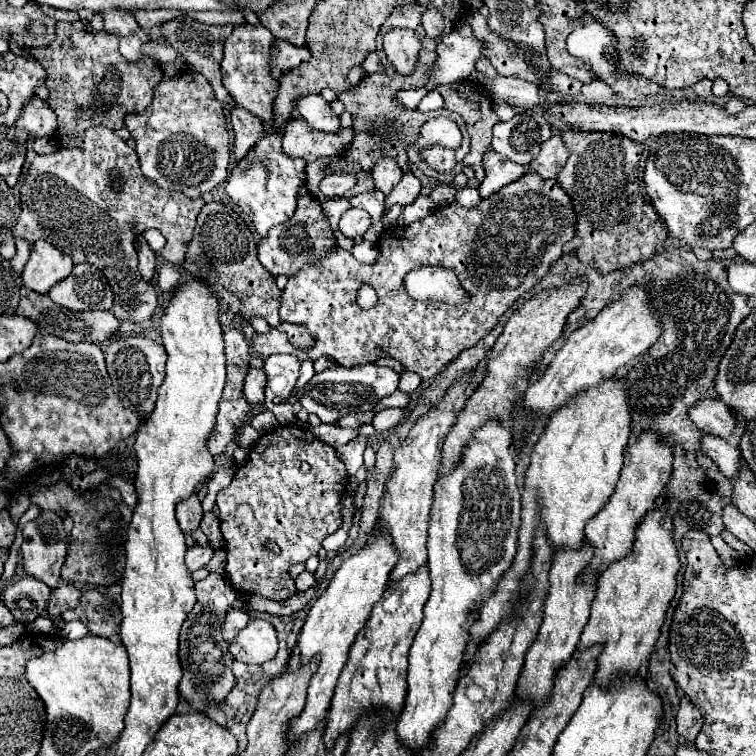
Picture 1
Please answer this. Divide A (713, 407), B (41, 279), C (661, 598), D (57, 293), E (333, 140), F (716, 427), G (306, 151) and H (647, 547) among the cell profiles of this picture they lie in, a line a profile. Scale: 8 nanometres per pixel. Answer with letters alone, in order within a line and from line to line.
A F
B
C H
D
E G

